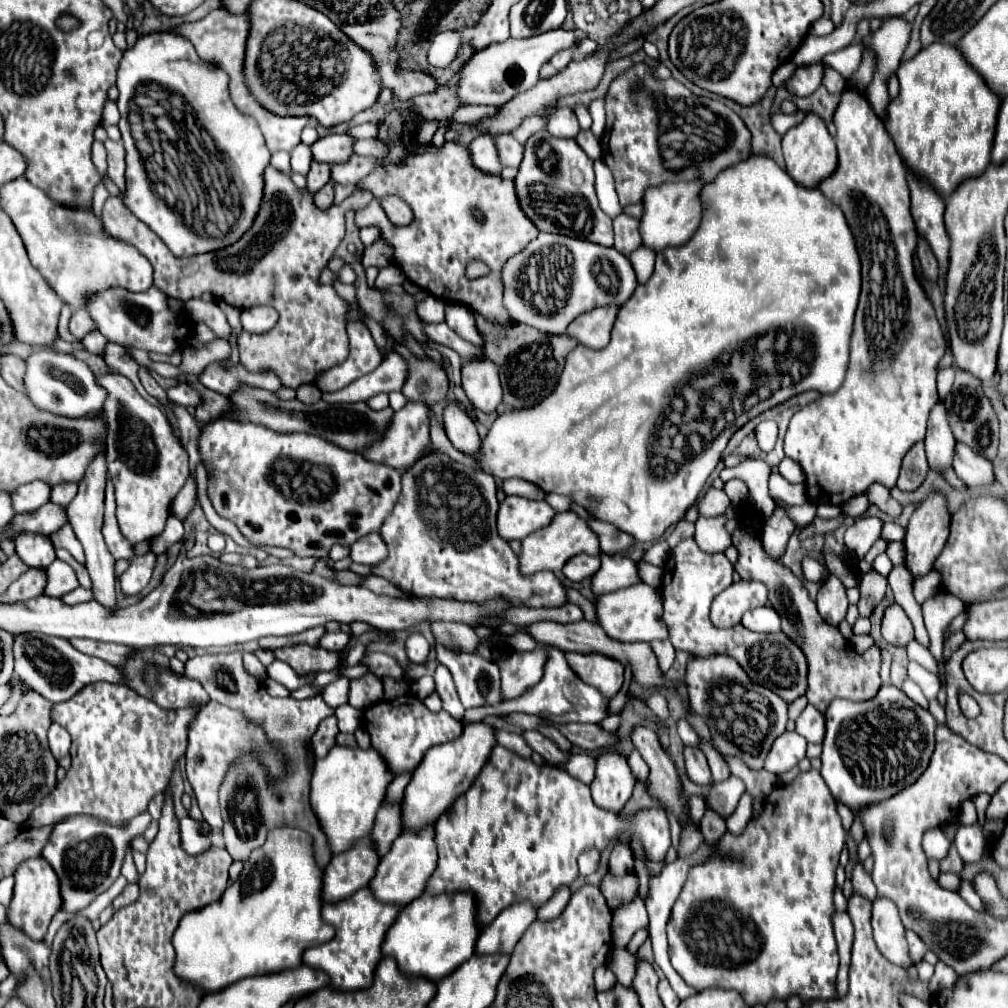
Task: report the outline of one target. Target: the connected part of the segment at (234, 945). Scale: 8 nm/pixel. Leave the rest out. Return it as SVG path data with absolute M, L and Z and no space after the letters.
M270 830L268 834L268 840L264 846L260 846L258 850L254 850L250 854L250 858L246 860L244 864L244 870L240 874L240 878L230 886L226 888L226 892L222 894L220 900L204 906L202 910L192 910L188 912L186 916L182 916L176 932L174 932L174 938L172 938L172 946L174 946L174 952L176 952L176 958L174 958L174 976L188 982L188 984L194 984L198 986L204 994L210 994L210 992L220 992L224 988L228 988L230 984L246 978L246 976L260 976L260 974L274 974L274 972L282 972L282 970L292 970L292 968L298 968L302 964L302 950L304 948L310 948L310 946L318 946L322 942L328 942L332 936L334 936L334 930L332 926L326 926L320 918L320 908L322 908L322 898L320 898L320 890L322 890L322 870L316 866L314 858L312 858L312 846L310 846L310 836L302 830Z

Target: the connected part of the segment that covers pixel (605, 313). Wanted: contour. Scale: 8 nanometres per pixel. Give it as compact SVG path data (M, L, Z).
M606 306L606 308L590 310L586 314L580 314L568 326L566 334L576 338L582 346L604 348L606 342L610 340L610 330L612 330L616 314L618 314L618 306Z

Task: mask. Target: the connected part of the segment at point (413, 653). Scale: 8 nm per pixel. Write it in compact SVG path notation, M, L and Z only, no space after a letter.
M410 634L406 640L406 654L414 664L424 664L430 654L430 644L422 634Z

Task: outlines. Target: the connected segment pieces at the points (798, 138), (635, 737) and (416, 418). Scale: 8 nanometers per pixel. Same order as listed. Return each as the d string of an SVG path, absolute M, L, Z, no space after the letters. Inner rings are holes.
M808 112L806 118L798 126L790 128L784 134L782 152L784 152L784 160L786 160L786 172L798 184L808 186L808 188L816 188L822 178L826 178L826 176L830 176L834 172L834 166L836 166L834 138L828 134L828 128L826 128L824 120L814 112Z
M638 724L632 728L632 740L649 767L648 782L652 796L662 800L664 808L670 808L678 818L682 802L678 798L678 774L668 752L658 742L652 728Z
M408 402L402 410L398 410L392 418L390 430L384 434L382 442L376 442L366 450L366 458L374 462L386 462L386 466L394 466L398 470L406 470L412 466L418 456L430 446L430 410L420 402Z

